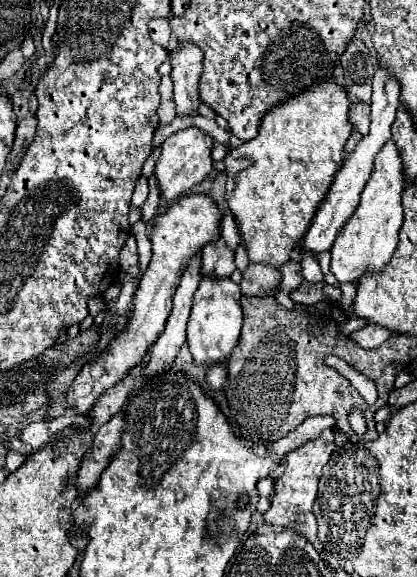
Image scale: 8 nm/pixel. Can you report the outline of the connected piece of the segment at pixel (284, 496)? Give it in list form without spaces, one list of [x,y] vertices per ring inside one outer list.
[[[324,430],[320,438],[310,440],[306,444],[302,444],[300,448],[286,454],[286,470],[274,482],[274,496],[270,496],[272,506],[264,514],[264,522],[274,524],[274,526],[296,528],[312,544],[314,544],[314,540],[318,540],[318,524],[316,524],[316,518],[312,514],[312,504],[316,500],[316,490],[318,490],[318,480],[322,476],[322,468],[330,460],[332,452],[334,452],[334,432]]]

